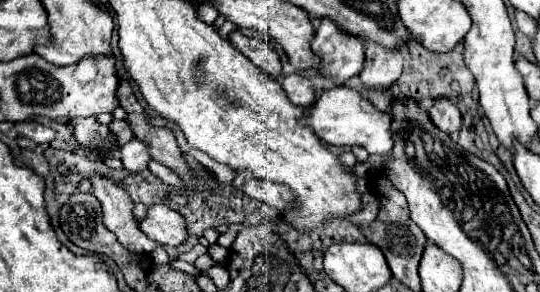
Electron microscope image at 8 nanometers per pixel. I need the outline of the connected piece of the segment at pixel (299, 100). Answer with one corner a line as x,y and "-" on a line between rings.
289,74
283,78
283,90
297,106
311,106
315,100
315,86
301,74

